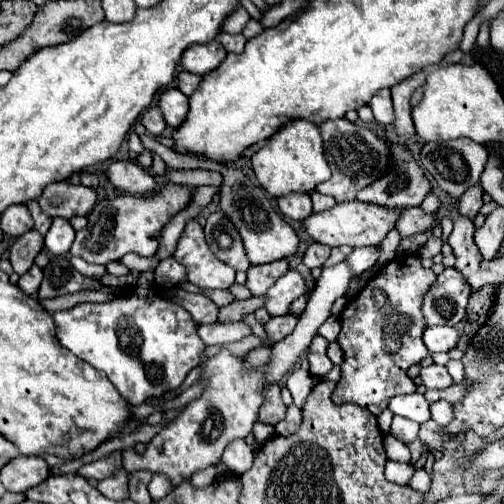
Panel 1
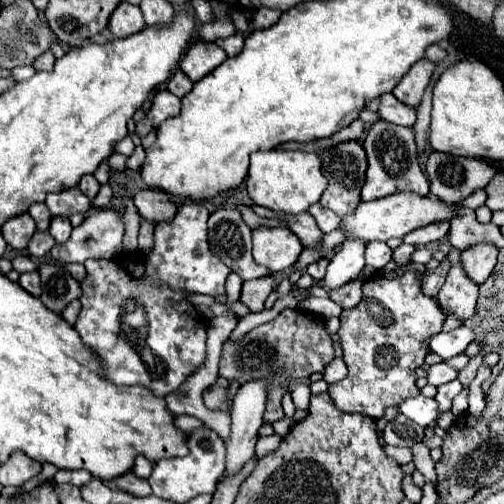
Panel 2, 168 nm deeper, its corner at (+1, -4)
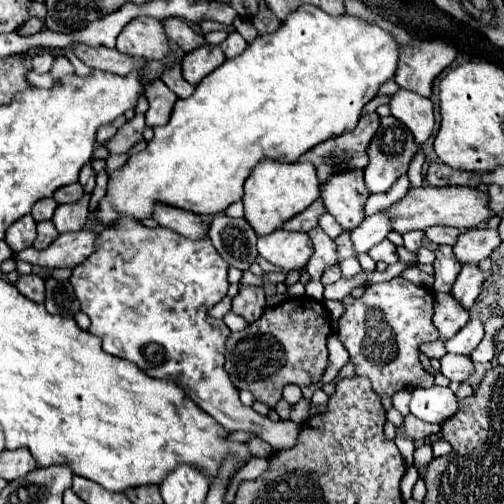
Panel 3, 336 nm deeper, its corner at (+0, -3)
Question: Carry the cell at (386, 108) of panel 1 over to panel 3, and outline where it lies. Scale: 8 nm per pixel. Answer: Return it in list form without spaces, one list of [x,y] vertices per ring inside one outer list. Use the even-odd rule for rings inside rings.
[[[399,90],[391,96],[389,108],[391,114],[411,130],[417,144],[423,144],[431,136],[435,120],[433,104],[429,98],[417,96],[415,92],[409,90]]]

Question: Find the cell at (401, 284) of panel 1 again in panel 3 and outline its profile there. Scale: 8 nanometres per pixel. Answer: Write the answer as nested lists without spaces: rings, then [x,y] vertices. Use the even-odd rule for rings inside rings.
[[[403,276],[389,282],[377,282],[365,288],[361,298],[343,298],[345,314],[339,318],[339,340],[347,348],[355,364],[355,376],[365,376],[377,396],[389,396],[401,390],[431,388],[433,376],[419,360],[419,346],[423,342],[439,340],[439,330],[431,322],[433,294],[421,286],[411,284]]]

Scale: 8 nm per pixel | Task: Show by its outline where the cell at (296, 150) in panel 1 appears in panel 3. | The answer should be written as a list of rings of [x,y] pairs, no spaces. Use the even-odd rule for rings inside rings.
[[[261,160],[249,178],[245,180],[245,220],[253,226],[253,230],[261,236],[277,230],[285,220],[309,208],[319,198],[319,178],[315,176],[315,166],[307,162],[277,162],[277,160]]]

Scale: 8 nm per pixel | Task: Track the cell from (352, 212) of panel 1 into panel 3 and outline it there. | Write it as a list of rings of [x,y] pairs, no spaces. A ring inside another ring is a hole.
[[[421,186],[421,188],[409,188],[409,192],[395,204],[391,204],[387,210],[391,230],[405,234],[411,230],[427,230],[429,226],[455,226],[455,228],[473,228],[481,222],[489,220],[493,212],[487,206],[487,194],[479,192],[477,188],[461,188],[461,186],[445,186],[445,188],[433,188],[433,186]]]

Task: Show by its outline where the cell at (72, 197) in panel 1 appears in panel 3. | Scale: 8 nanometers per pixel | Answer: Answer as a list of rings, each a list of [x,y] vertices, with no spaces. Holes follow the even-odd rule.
[[[77,182],[77,184],[69,184],[69,186],[63,186],[63,188],[55,190],[53,200],[57,204],[71,204],[71,202],[79,200],[81,196],[83,196],[83,186]]]

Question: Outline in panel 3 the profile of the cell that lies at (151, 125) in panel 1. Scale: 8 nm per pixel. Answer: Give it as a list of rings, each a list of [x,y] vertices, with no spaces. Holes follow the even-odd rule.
[[[135,114],[133,120],[129,120],[125,126],[121,126],[115,134],[113,140],[109,140],[105,146],[113,154],[123,154],[127,152],[133,144],[137,144],[143,138],[143,128],[145,128],[145,116]]]

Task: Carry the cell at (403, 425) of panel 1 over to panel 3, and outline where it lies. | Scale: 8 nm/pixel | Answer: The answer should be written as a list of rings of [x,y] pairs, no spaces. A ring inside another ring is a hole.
[[[407,414],[407,416],[403,418],[403,424],[397,428],[397,432],[399,432],[401,436],[407,436],[407,438],[411,438],[411,440],[421,440],[421,438],[425,438],[425,436],[429,436],[429,434],[437,434],[440,430],[441,425],[425,424],[423,420],[415,418],[413,414]]]

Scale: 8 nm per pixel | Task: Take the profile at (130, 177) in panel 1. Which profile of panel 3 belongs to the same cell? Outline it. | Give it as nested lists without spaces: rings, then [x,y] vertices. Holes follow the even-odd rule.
[[[155,202],[153,208],[153,220],[161,226],[167,226],[169,230],[175,230],[187,238],[203,238],[207,234],[207,224],[203,220],[203,216],[163,204],[163,202]]]

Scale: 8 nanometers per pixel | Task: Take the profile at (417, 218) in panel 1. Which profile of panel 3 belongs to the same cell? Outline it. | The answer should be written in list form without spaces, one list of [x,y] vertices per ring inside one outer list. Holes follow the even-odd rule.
[[[431,226],[425,230],[425,236],[435,242],[435,244],[449,244],[453,246],[457,236],[461,234],[459,228],[449,228],[449,226]]]

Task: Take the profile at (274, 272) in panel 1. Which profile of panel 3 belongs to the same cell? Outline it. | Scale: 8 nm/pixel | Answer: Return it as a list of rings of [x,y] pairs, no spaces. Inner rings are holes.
[[[239,286],[239,294],[233,298],[233,312],[249,322],[261,318],[265,310],[263,286]]]

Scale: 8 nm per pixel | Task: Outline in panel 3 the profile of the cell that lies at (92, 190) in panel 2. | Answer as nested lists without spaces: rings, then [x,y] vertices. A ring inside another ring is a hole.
[[[85,166],[85,168],[81,170],[81,174],[79,174],[79,184],[83,184],[83,190],[85,190],[87,194],[93,192],[93,188],[95,188],[95,172],[91,170],[91,166]]]

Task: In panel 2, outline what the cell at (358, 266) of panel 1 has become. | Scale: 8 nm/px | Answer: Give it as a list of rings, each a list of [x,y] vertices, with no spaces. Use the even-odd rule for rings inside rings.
[[[372,241],[366,247],[366,263],[376,271],[382,269],[392,259],[392,249],[382,241]]]

